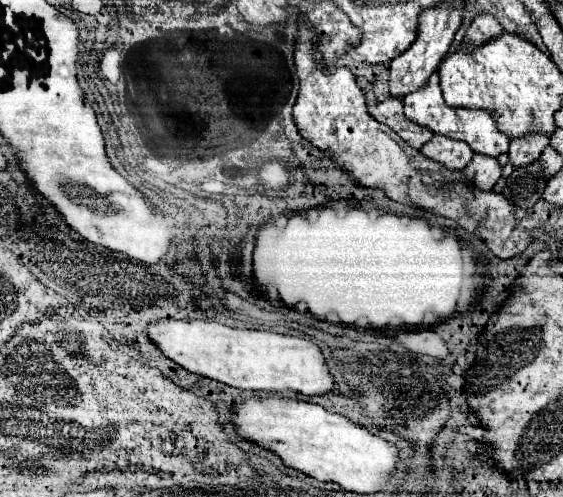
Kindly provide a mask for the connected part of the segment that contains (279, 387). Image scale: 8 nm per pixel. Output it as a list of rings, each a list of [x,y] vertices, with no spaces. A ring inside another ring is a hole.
[[[157,321],[147,327],[151,341],[177,365],[219,383],[251,391],[295,391],[305,397],[333,391],[335,379],[323,351],[309,339],[263,329],[235,329],[217,321]]]

